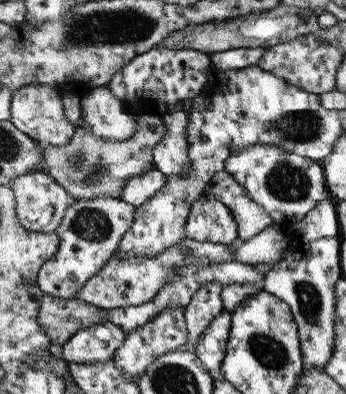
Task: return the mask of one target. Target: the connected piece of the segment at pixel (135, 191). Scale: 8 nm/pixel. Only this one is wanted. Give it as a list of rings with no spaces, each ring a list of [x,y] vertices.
[[[154,170],[135,176],[130,179],[125,187],[122,200],[137,208],[149,203],[165,185],[167,185],[169,178],[165,172]]]

